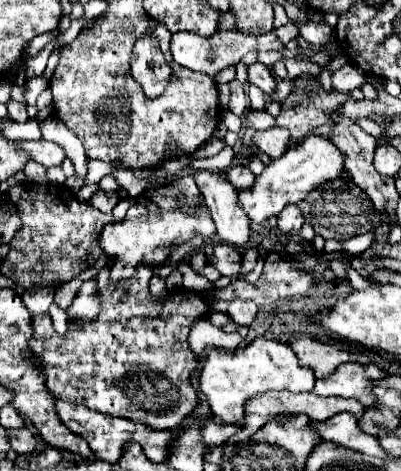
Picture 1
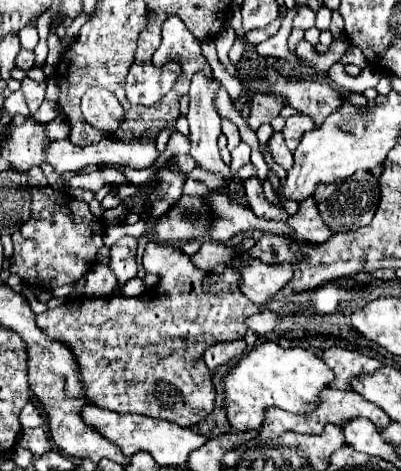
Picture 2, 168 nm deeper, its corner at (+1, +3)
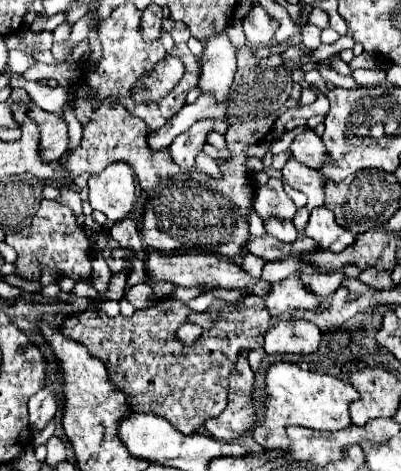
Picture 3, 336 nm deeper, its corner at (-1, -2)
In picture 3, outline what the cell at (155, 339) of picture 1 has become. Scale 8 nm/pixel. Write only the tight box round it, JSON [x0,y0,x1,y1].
[62,297,274,435]

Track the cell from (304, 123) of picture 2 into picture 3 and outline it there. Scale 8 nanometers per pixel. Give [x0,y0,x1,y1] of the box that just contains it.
[290,129,326,171]

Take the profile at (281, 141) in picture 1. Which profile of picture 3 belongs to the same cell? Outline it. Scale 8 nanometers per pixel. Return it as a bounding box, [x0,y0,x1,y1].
[284,159,324,211]

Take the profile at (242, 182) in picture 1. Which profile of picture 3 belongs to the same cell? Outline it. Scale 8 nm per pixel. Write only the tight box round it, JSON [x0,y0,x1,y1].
[264,219,298,243]

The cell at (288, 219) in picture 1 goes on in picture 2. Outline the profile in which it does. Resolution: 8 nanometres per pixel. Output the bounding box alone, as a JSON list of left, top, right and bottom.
[288,198,332,244]

